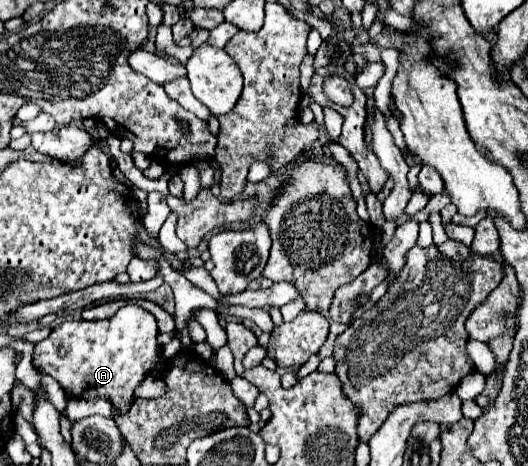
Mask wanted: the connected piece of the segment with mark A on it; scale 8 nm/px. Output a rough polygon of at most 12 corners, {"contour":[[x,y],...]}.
{"contour":[[153,314],[55,326],[33,368],[129,414],[161,356]]}

